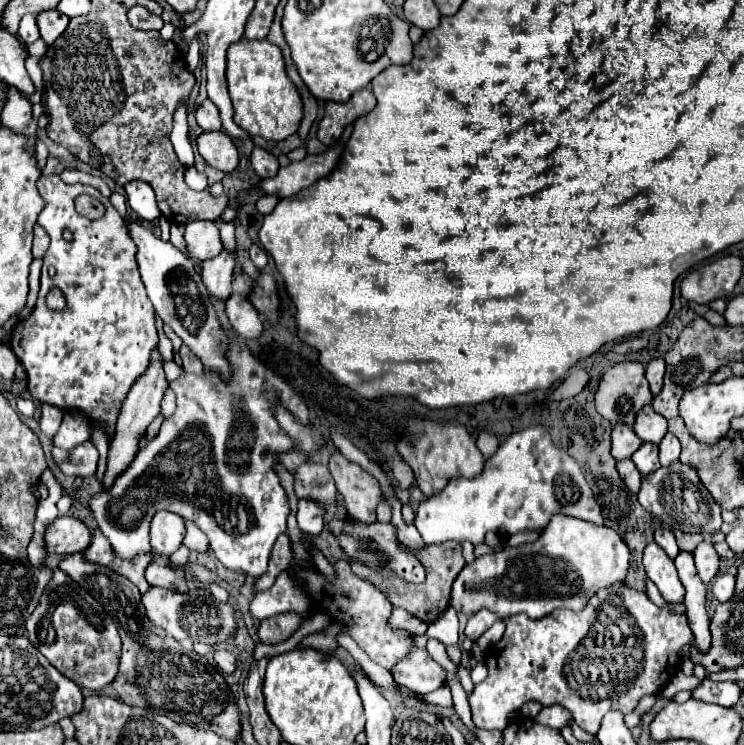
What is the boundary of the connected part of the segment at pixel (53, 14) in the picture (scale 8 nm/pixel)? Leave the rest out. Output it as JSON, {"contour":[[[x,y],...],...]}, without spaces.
{"contour":[[[45,10],[37,16],[39,20],[39,34],[47,44],[53,44],[67,28],[69,18],[57,10]]]}

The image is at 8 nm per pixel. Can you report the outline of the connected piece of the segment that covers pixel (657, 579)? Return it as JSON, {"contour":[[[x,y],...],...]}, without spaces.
{"contour":[[[655,542],[647,544],[645,554],[643,554],[643,566],[647,576],[655,582],[655,586],[659,588],[661,596],[667,602],[683,602],[685,594],[683,594],[683,584],[679,582],[677,570],[673,560],[663,552],[663,548]]]}

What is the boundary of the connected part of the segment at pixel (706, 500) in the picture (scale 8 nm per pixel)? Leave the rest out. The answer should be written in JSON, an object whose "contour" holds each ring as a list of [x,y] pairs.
{"contour":[[[673,462],[667,468],[659,468],[647,476],[643,476],[643,484],[639,490],[639,504],[657,516],[663,524],[681,530],[681,532],[701,532],[701,534],[715,534],[723,520],[721,520],[721,508],[713,500],[713,496],[707,492],[707,488],[701,484],[699,476],[691,466],[683,462]]]}

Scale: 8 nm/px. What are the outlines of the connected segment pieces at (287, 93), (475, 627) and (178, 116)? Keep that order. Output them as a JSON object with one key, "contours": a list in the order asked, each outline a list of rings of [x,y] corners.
{"contours":[[[[267,40],[235,42],[227,50],[227,84],[235,110],[235,124],[251,136],[265,140],[285,140],[295,134],[303,116],[303,104],[297,88],[285,74],[285,62],[281,50]]],[[[481,608],[481,610],[479,610],[477,614],[473,614],[473,616],[469,618],[469,622],[467,622],[467,628],[465,628],[467,638],[477,640],[477,638],[479,638],[487,628],[491,628],[497,620],[499,620],[499,618],[497,618],[495,612],[491,612],[491,610],[487,610],[487,608]]],[[[184,102],[177,108],[173,117],[173,129],[170,140],[182,164],[191,167],[194,164],[194,153],[189,139],[187,123],[188,105]]]]}

